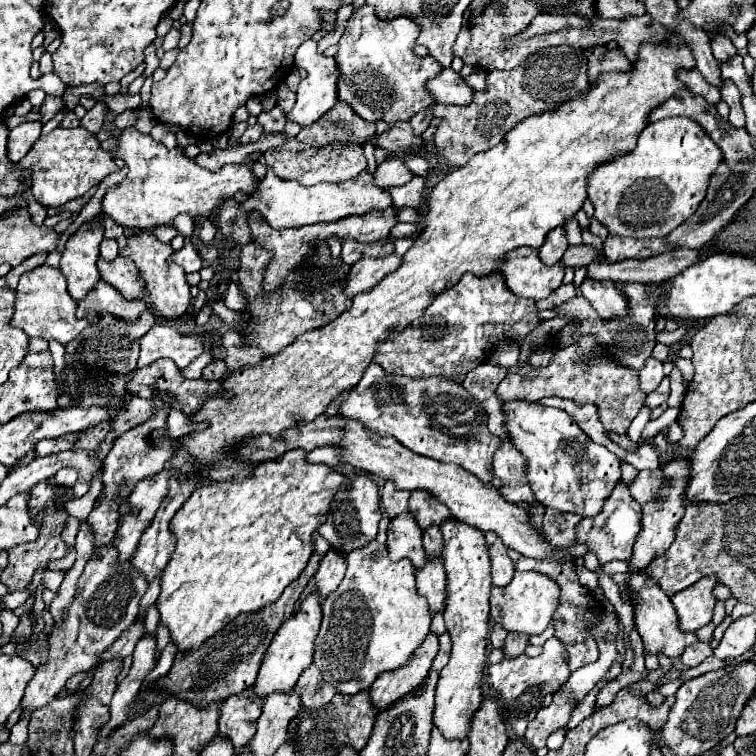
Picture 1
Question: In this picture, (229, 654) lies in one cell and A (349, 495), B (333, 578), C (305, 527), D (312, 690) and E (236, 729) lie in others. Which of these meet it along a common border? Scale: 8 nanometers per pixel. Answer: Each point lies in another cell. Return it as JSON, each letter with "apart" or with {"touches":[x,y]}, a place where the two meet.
{"A":{"touches":[324,539]},"B":{"touches":[320,561]},"C":{"touches":[259,609]},"D":"apart","E":{"touches":[237,693]}}

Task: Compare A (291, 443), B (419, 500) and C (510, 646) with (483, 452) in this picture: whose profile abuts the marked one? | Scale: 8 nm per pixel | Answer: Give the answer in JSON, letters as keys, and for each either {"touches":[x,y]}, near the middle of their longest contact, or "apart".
{"A":{"touches":[414,452]},"B":"apart","C":"apart"}

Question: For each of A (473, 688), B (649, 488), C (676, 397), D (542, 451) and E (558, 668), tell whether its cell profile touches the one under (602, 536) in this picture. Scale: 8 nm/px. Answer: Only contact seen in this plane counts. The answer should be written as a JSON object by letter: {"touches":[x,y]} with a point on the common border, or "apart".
{"A":"apart","B":{"touches":[633,497]},"C":"apart","D":{"touches":[603,501]},"E":"apart"}

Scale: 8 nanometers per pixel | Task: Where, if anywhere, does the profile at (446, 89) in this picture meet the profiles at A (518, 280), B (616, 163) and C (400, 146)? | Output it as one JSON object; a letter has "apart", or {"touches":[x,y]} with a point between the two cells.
{"A":"apart","B":"apart","C":"apart"}

